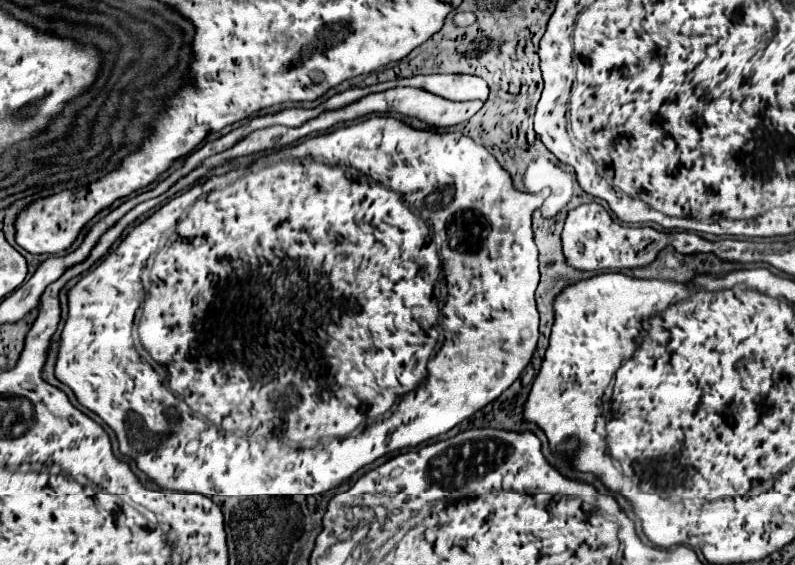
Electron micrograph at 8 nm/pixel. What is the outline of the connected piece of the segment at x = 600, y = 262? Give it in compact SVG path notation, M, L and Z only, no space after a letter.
M586 203L580 205L572 211L568 211L564 229L562 229L562 253L566 257L566 263L572 269L578 271L608 271L608 269L640 269L658 257L658 249L664 249L672 245L676 249L676 235L682 235L680 231L656 231L652 227L628 227L628 225L618 225L612 221L608 211L598 205L598 203Z

